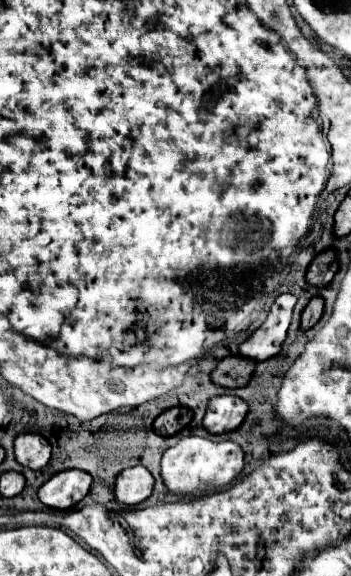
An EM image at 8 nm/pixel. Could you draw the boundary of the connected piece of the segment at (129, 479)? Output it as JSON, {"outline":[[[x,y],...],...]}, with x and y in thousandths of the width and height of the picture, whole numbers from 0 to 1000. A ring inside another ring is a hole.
{"outline":[[[410,809],[359,813],[353,819],[342,819],[325,844],[330,868],[348,875],[399,875],[433,858],[433,844],[439,830]]]}

